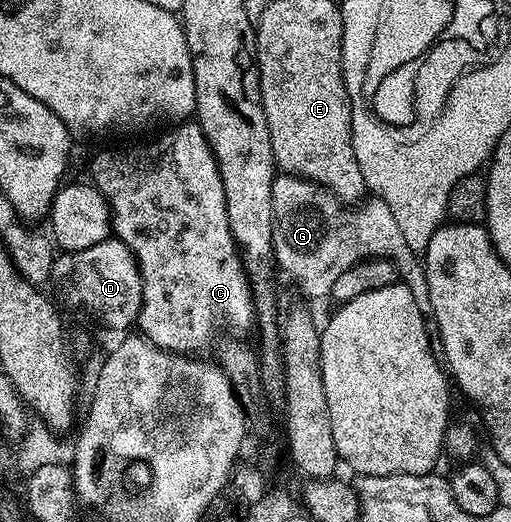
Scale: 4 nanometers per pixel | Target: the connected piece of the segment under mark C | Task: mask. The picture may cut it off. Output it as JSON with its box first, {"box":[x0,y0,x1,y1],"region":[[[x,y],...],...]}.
{"box":[91,122,254,354],"region":[[[196,122],[170,128],[166,136],[150,144],[99,153],[93,160],[91,182],[109,203],[112,235],[129,247],[141,272],[142,308],[135,323],[140,335],[166,352],[201,354],[209,344],[213,324],[226,324],[233,334],[245,334],[254,327],[253,290],[228,226],[220,170],[203,130]]]}

